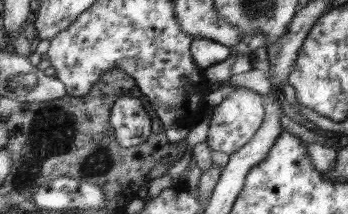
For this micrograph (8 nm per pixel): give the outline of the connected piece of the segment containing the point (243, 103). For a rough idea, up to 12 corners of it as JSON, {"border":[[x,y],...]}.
{"border":[[241,87],[212,109],[205,143],[229,156],[260,130],[264,97]]}

